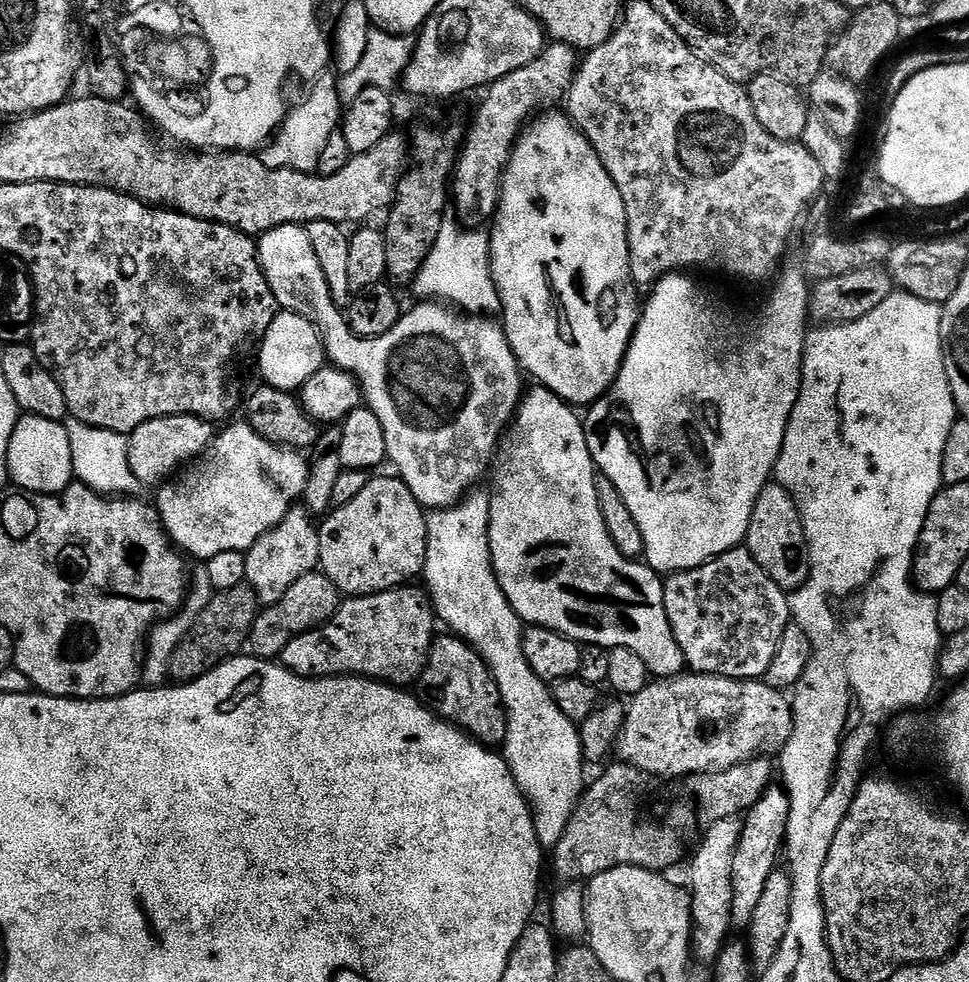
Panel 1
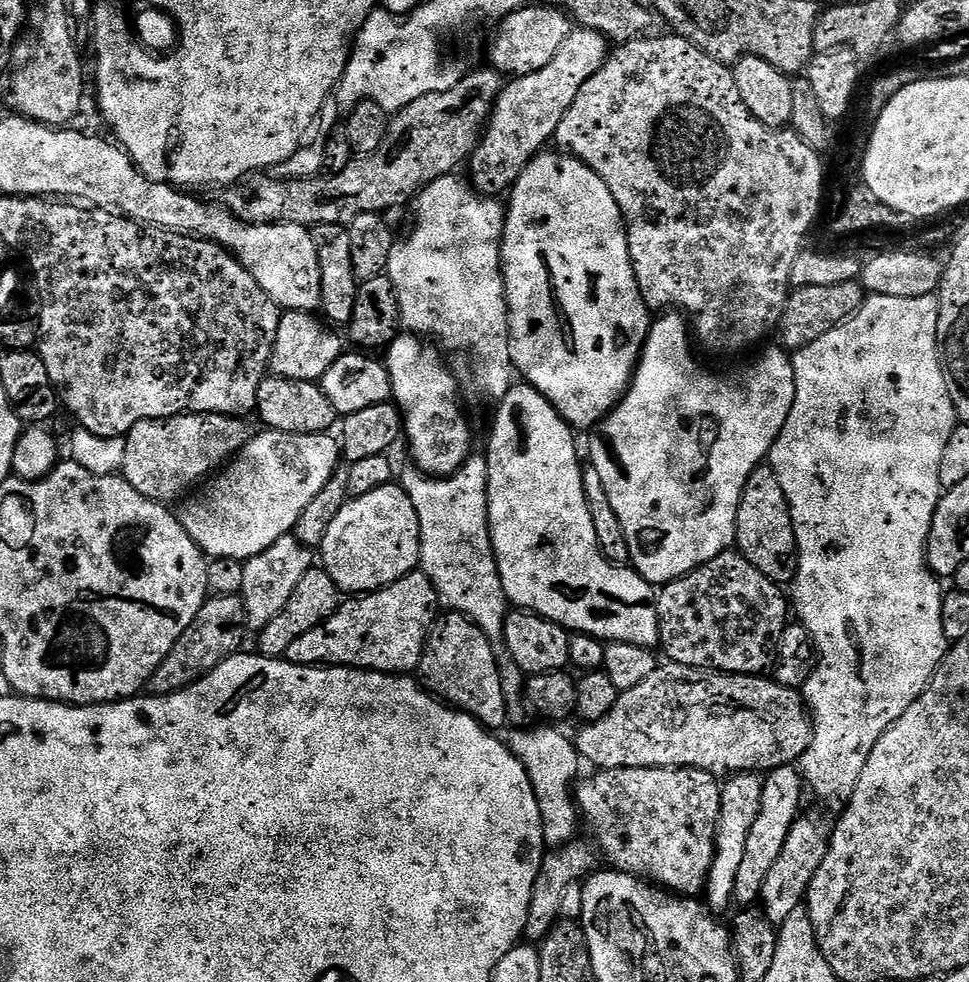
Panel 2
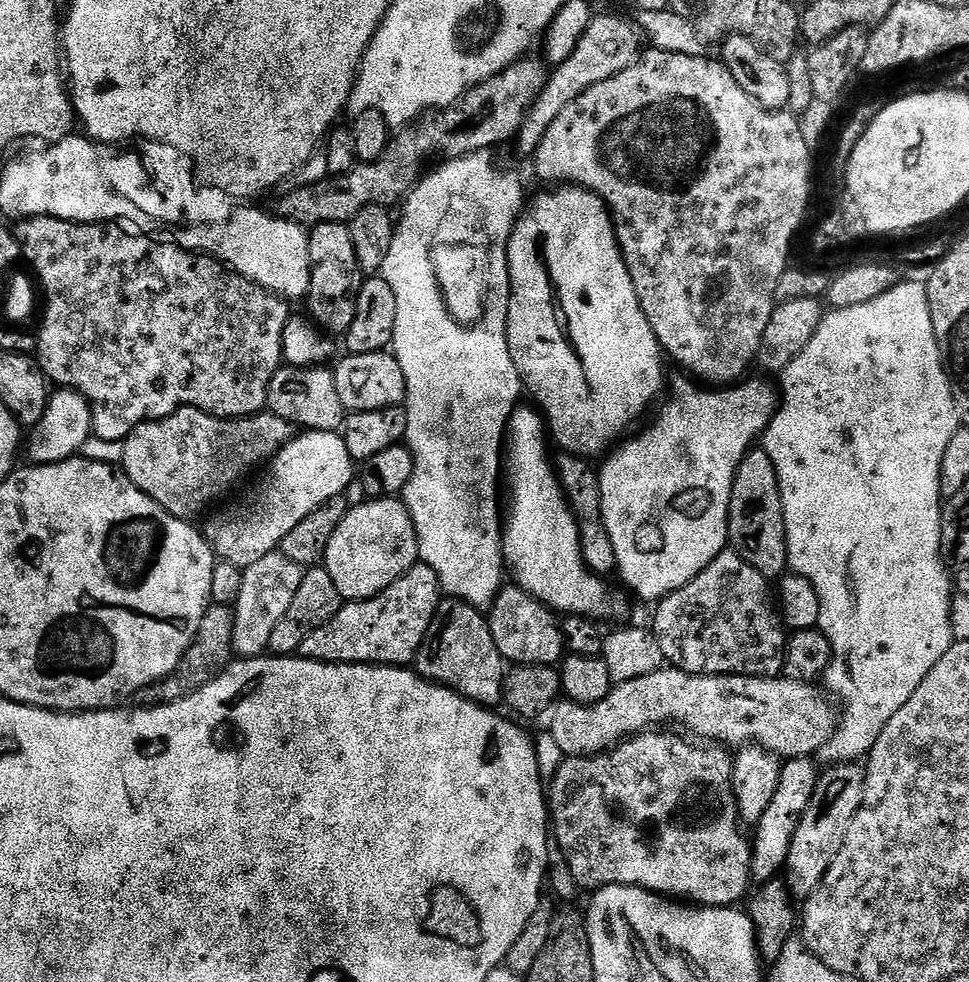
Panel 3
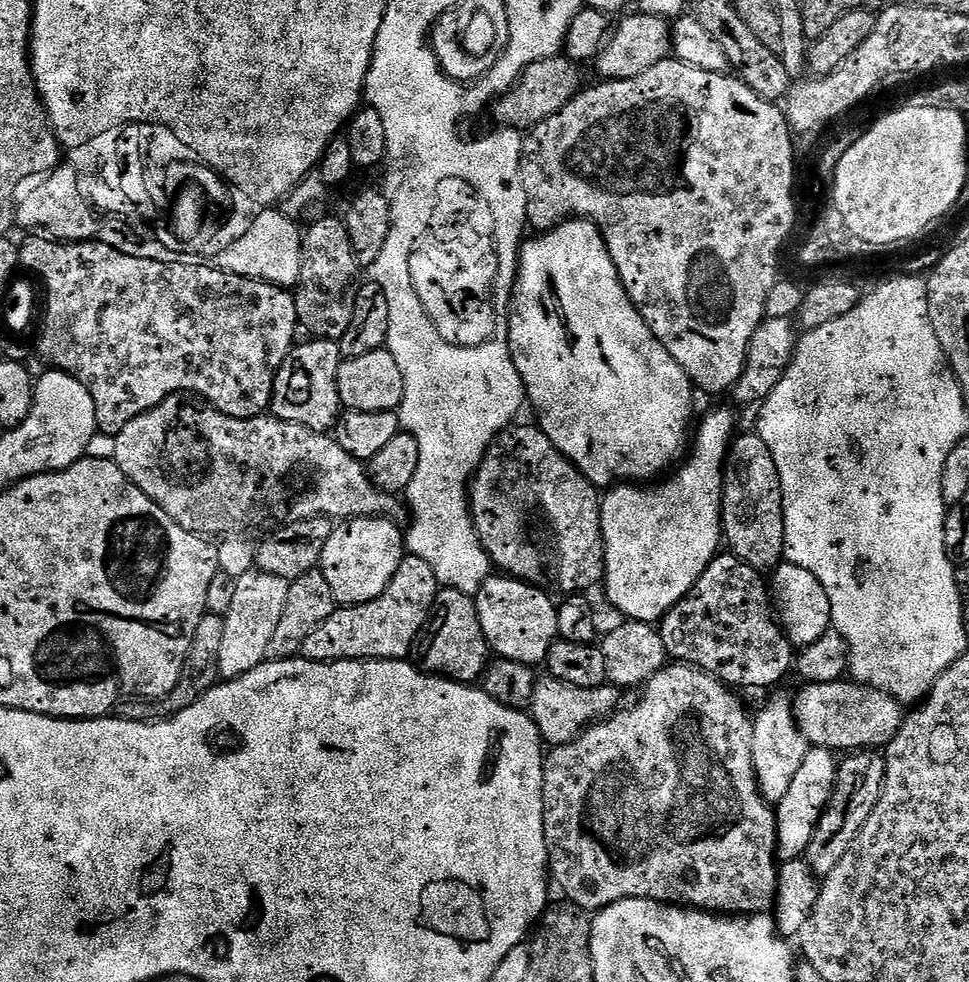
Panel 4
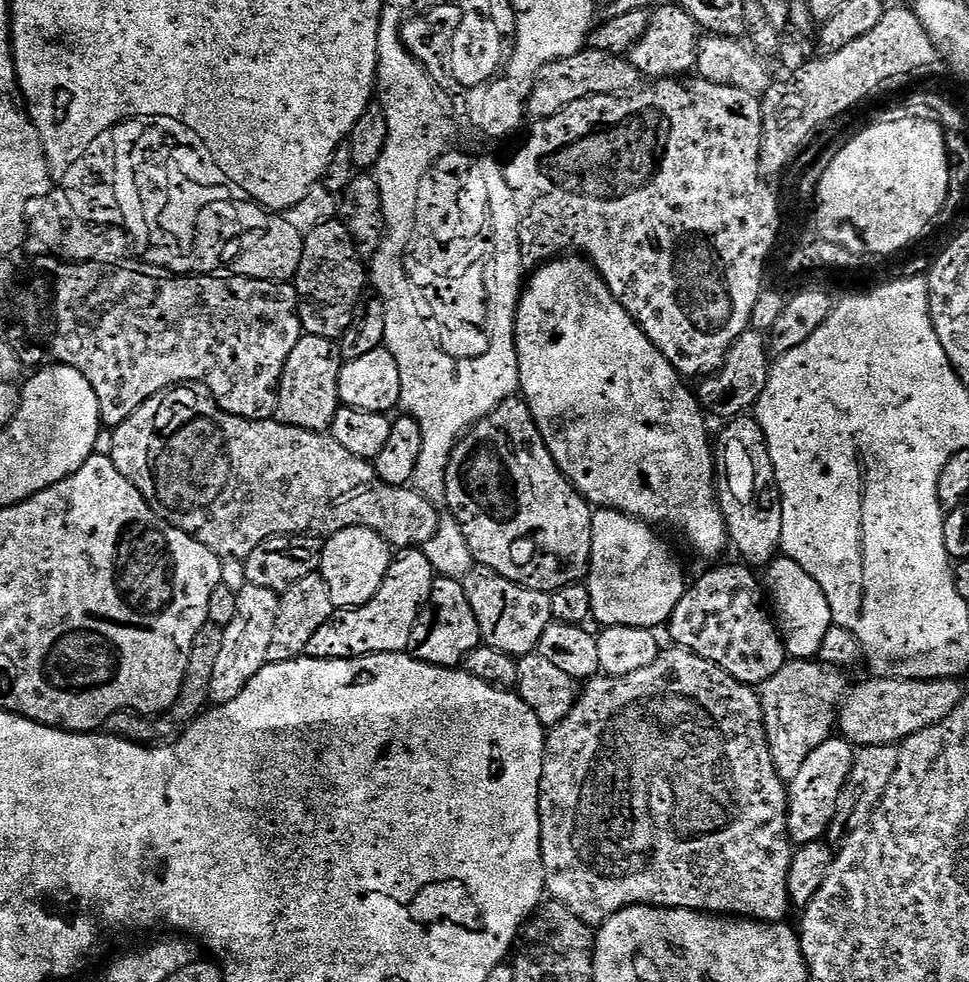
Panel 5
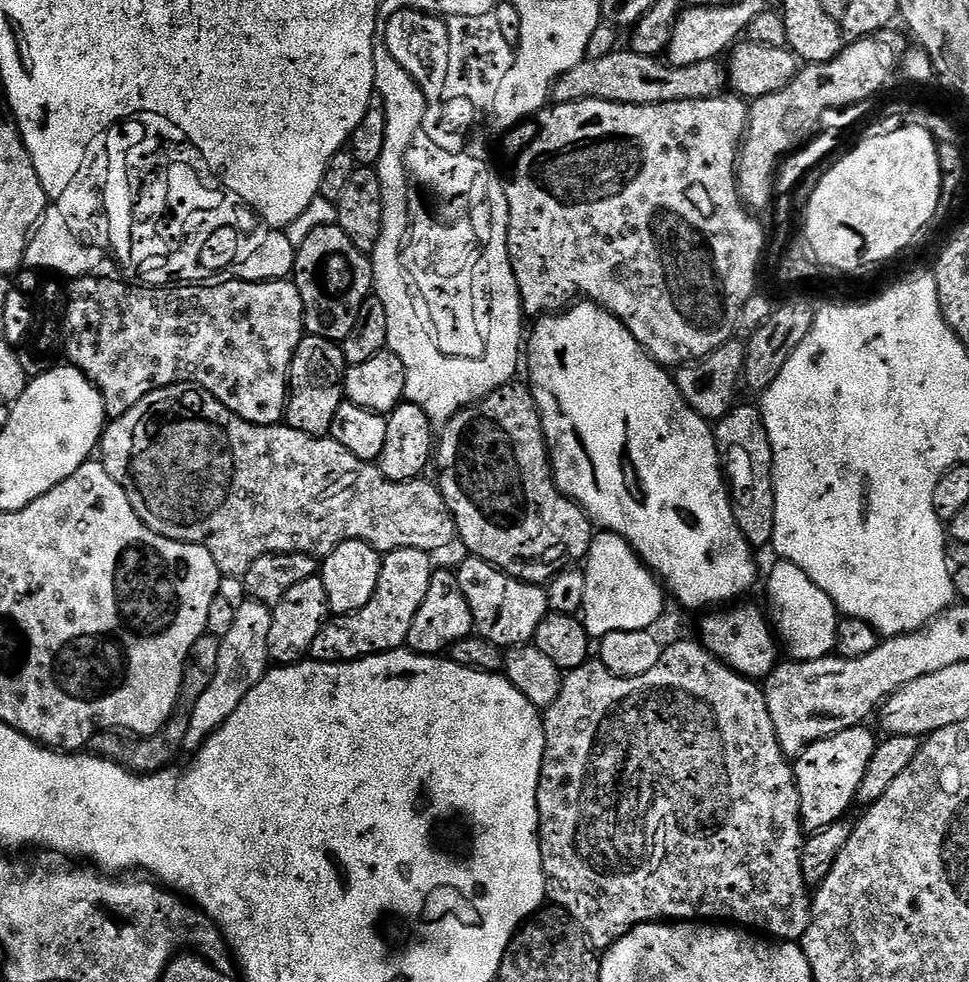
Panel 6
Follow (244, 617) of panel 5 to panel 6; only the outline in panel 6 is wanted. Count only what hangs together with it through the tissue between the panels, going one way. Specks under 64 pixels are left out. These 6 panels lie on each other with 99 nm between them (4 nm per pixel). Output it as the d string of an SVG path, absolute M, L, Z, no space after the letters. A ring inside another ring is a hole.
M248 598L235 609L235 612L236 621L229 626L228 633L224 636L224 644L219 645L220 653L214 678L192 708L188 733L184 739L185 749L201 748L204 741L228 721L230 714L238 710L238 706L244 701L249 690L261 680L265 672L269 671L268 635L272 621L269 605Z

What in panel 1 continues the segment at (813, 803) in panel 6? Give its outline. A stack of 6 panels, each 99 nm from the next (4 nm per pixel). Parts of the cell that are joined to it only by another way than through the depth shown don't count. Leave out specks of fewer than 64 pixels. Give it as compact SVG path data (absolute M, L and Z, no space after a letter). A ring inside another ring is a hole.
M769 786L754 802L754 806L743 817L740 829L740 842L734 854L734 902L732 903L732 922L737 929L747 929L757 903L765 891L766 882L772 872L777 871L784 851L786 826L790 822L790 798L780 786Z

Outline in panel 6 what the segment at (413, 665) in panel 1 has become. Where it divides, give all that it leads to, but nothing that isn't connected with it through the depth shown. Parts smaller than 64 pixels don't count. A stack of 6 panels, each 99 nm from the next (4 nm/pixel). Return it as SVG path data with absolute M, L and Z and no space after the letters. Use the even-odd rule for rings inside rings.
M399 548L387 553L380 561L378 586L370 602L366 602L366 606L357 612L348 612L345 616L333 615L318 638L314 638L310 649L311 659L322 664L343 664L376 656L379 652L403 649L414 622L414 614L418 614L426 598L426 590L430 588L434 571L432 560L429 553L413 548Z

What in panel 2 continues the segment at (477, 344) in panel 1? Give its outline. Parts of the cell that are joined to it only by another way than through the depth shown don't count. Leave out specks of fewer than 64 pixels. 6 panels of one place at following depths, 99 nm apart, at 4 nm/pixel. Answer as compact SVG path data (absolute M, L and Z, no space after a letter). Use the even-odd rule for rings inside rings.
M245 224L240 237L229 237L230 246L237 247L240 256L244 257L244 264L248 264L250 274L266 294L281 309L290 312L315 313L320 306L320 263L318 262L318 250L314 246L314 238L311 231L302 224ZM401 334L386 349L392 400L400 409L402 432L406 440L408 436L408 448L412 451L411 463L425 476L433 478L453 476L474 452L472 428L460 405L456 376L448 369L439 351L441 349L435 343L416 334Z

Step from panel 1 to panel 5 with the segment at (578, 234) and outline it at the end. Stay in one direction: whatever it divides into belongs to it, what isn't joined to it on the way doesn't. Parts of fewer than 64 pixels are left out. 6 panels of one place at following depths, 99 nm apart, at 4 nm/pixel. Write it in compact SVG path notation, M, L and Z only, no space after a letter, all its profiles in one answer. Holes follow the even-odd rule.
M565 254L547 264L539 265L527 277L526 287L520 293L520 302L516 306L516 353L520 367L520 392L529 410L534 414L538 430L554 458L554 462L562 470L562 474L575 486L576 491L584 495L584 499L596 508L613 508L634 516L653 526L672 524L676 532L692 539L692 544L708 556L720 543L725 543L728 531L724 525L724 516L720 513L718 488L714 483L716 466L714 463L714 444L708 440L708 428L704 425L705 413L700 407L697 393L687 388L676 367L659 352L646 338L646 334L626 314L626 310L610 294L606 282L596 272L592 261L580 254Z

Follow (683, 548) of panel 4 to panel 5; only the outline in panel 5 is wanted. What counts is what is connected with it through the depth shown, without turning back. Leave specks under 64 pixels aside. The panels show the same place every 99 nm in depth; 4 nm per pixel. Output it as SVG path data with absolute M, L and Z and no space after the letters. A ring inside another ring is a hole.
M596 508L592 514L592 557L588 567L586 583L590 590L592 615L595 623L604 628L614 626L634 626L635 628L650 628L653 630L667 625L672 616L674 606L682 598L686 587L684 572L676 561L674 553L668 549L668 544L659 536L653 525L627 516L613 508Z

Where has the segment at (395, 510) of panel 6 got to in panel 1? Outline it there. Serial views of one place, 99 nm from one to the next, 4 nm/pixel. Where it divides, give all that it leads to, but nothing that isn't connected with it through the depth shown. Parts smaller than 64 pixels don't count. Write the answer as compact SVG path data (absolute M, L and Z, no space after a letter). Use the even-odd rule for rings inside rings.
M163 416L142 422L142 426L128 436L128 457L134 478L138 478L141 486L160 486L171 481L181 469L201 459L211 448L214 439L212 428L209 421L197 416Z

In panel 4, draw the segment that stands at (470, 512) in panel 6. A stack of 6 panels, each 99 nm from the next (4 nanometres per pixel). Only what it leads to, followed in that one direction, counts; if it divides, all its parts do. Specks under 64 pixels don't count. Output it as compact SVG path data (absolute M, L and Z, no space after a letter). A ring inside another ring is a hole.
M517 423L493 440L470 481L470 507L478 538L501 573L543 585L540 556L524 537L524 496L540 507L552 531L552 549L544 556L548 580L564 594L584 594L604 583L604 535L600 517L601 489L583 476L556 449L538 426Z

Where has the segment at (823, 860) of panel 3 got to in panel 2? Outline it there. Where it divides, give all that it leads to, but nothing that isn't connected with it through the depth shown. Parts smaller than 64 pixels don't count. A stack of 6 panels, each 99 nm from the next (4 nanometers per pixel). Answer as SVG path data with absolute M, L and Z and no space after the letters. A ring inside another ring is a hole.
M801 815L794 826L790 826L790 834L786 834L786 843L769 871L760 895L760 906L774 926L784 924L790 914L803 905L809 884L826 856L829 835L830 824L816 816Z

